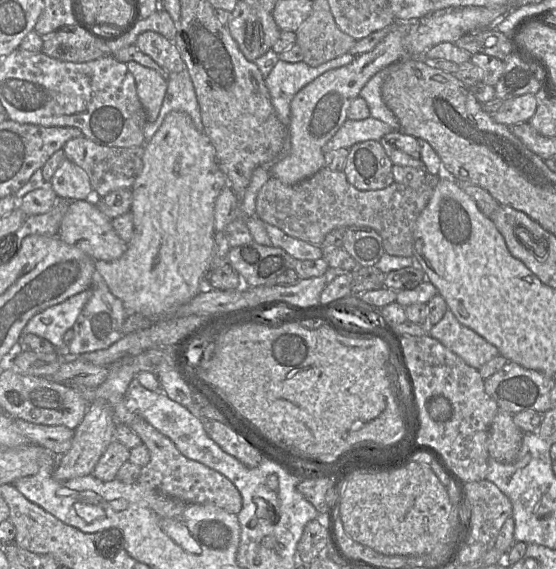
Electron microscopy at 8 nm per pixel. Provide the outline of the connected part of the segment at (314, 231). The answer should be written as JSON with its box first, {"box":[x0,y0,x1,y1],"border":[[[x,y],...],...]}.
{"box":[256,167,440,256],"border":[[[327,167],[320,169],[313,176],[294,185],[287,185],[271,176],[260,189],[256,198],[256,216],[264,223],[269,223],[287,235],[321,245],[325,236],[335,228],[349,226],[368,226],[382,238],[385,252],[393,256],[413,256],[413,233],[415,222],[428,204],[436,189],[440,177],[426,172],[422,185],[413,189],[394,182],[380,190],[359,190],[351,185],[343,171],[332,171]]]}

